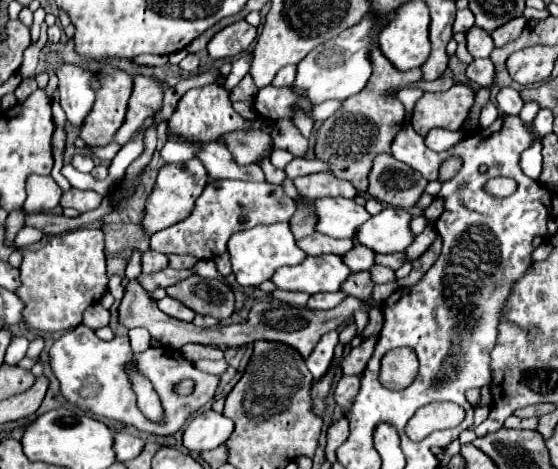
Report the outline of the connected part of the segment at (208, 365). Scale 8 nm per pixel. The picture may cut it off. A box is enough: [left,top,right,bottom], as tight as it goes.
[194,359,228,375]

